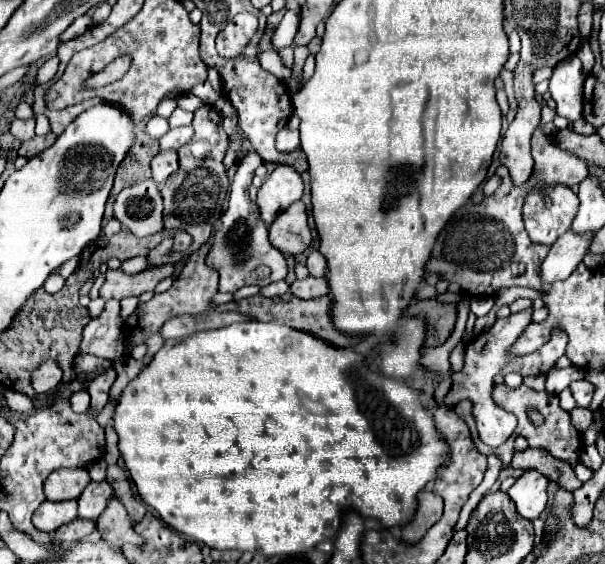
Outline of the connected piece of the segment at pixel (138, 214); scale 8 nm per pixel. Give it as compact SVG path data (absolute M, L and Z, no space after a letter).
M153 179L123 189L115 199L115 217L137 237L149 237L163 229L163 199Z

